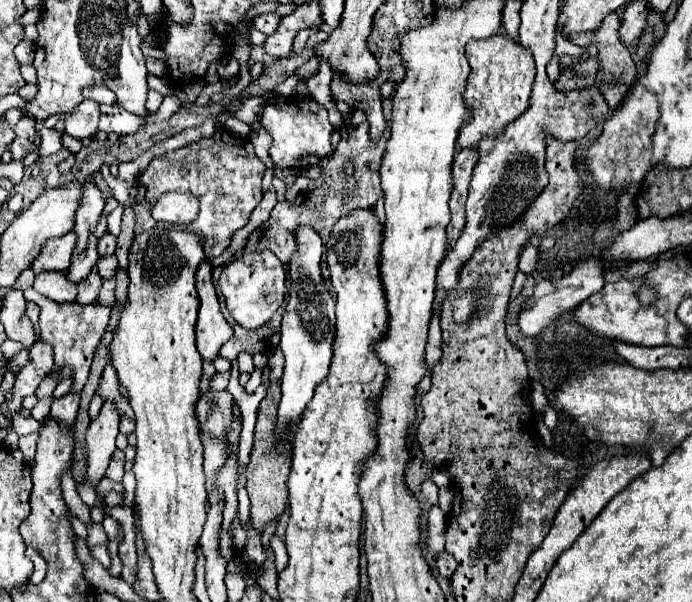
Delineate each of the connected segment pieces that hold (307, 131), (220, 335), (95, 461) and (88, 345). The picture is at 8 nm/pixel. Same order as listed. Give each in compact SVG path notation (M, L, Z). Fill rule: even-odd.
M290 99L286 105L266 105L260 123L270 131L274 143L270 147L270 157L276 167L280 169L298 169L304 171L308 167L318 165L324 157L332 155L330 135L334 127L328 121L328 111L318 105L316 101L304 99Z
M208 261L198 267L196 289L200 295L196 347L202 359L216 361L216 357L220 355L220 347L232 337L232 327L220 313L220 303L212 285L212 265Z
M104 401L98 417L90 423L86 431L86 451L88 451L88 483L98 483L104 477L108 461L116 451L116 435L120 425L120 413L112 401Z
M32 287L24 291L24 297L28 301L34 301L40 307L40 337L54 347L54 363L56 367L70 367L72 369L72 379L74 379L74 393L80 393L92 365L92 357L96 347L100 345L100 339L108 327L108 317L110 317L110 307L90 303L90 305L72 305L74 311L64 311L64 305L50 301L36 293Z

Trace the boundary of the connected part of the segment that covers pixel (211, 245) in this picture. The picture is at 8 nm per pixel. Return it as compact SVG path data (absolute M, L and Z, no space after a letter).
M218 129L210 139L200 139L198 143L190 143L190 145L178 149L178 151L164 153L160 157L156 157L154 161L150 161L148 169L138 177L138 195L136 195L136 205L134 205L134 211L136 211L136 233L154 227L154 219L152 219L150 211L152 211L152 207L158 201L160 195L164 195L170 189L190 191L190 193L194 193L198 197L200 207L196 221L190 223L184 229L194 231L196 235L202 235L206 239L204 253L206 253L208 259L210 257L218 257L230 245L232 233L238 231L238 229L242 229L248 223L250 213L260 203L260 199L264 195L264 191L262 191L262 175L264 175L264 171L266 171L266 167L256 157L250 139L246 139L246 137L234 137L232 133L228 133L224 129Z

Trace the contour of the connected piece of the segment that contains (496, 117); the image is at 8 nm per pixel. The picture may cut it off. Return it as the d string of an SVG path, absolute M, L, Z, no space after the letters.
M504 33L470 41L466 45L466 59L470 63L470 79L466 81L466 91L462 97L472 115L468 123L460 127L458 145L462 149L476 147L486 135L500 135L508 123L516 121L530 105L530 91L534 83L532 51Z

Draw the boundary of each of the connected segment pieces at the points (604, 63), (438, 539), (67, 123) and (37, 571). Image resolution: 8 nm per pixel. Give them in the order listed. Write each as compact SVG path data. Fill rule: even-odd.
M610 13L602 25L596 29L596 33L590 35L572 35L572 43L582 47L582 45L596 45L598 47L598 53L600 53L600 71L598 71L598 85L600 85L600 93L604 95L606 103L610 105L610 109L616 109L620 107L624 95L628 93L628 89L632 87L634 83L634 75L636 75L636 67L634 67L634 61L630 57L630 51L624 47L624 43L620 43L620 35L618 35L618 29L620 27L620 17L616 13Z
M433 506L428 515L428 551L436 557L445 548L446 514L439 506Z
M84 99L74 113L70 115L60 115L64 119L64 131L76 139L88 139L94 137L98 131L98 103Z
M32 547L26 549L26 557L32 559L32 563L34 563L34 571L32 571L32 575L30 575L30 583L36 583L36 585L38 585L38 583L44 579L44 575L46 575L46 563L44 563L44 559L40 557L40 553L38 553L36 549L32 549Z

